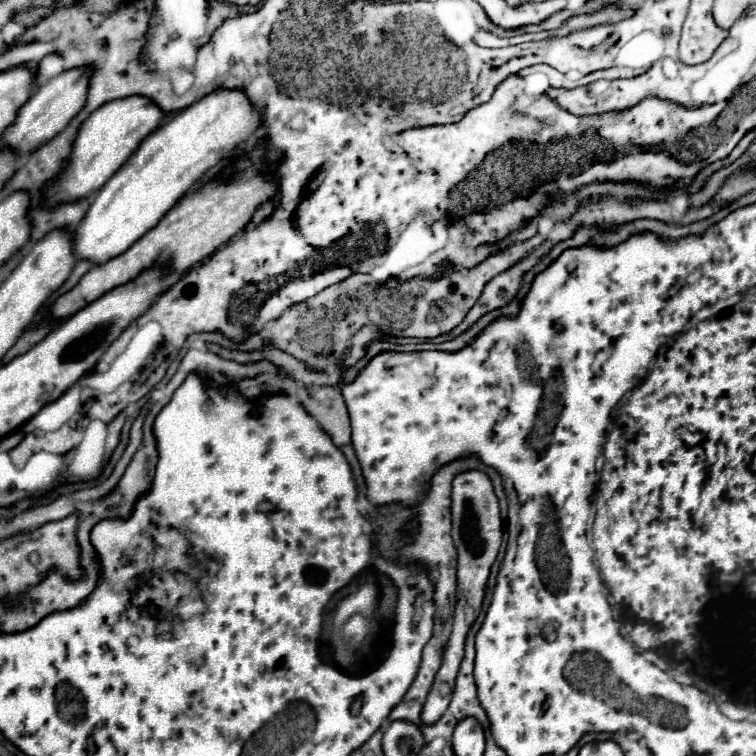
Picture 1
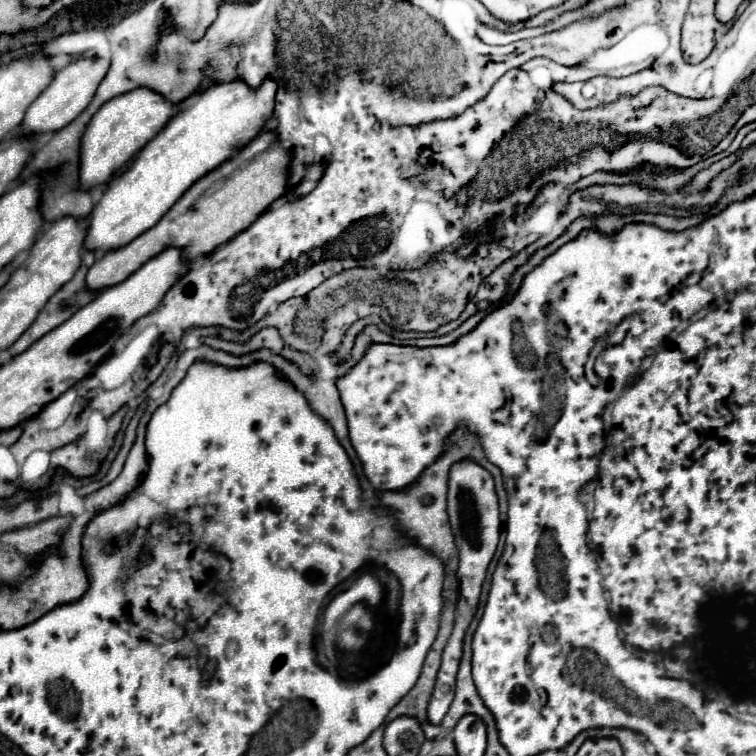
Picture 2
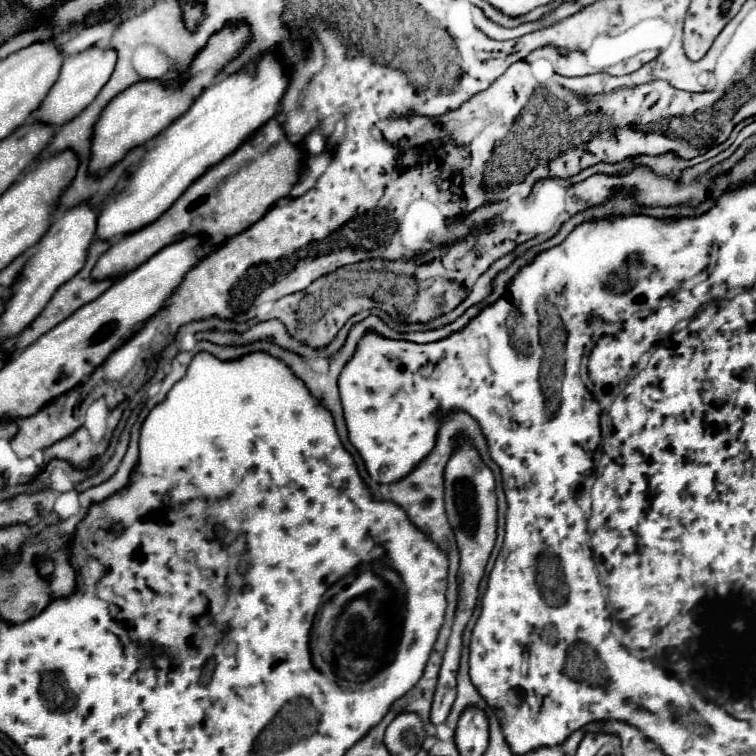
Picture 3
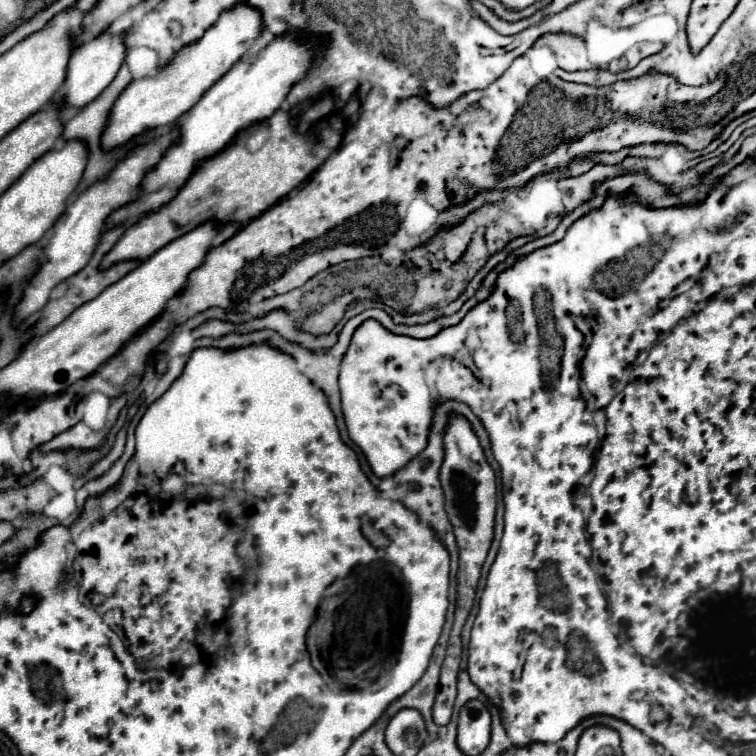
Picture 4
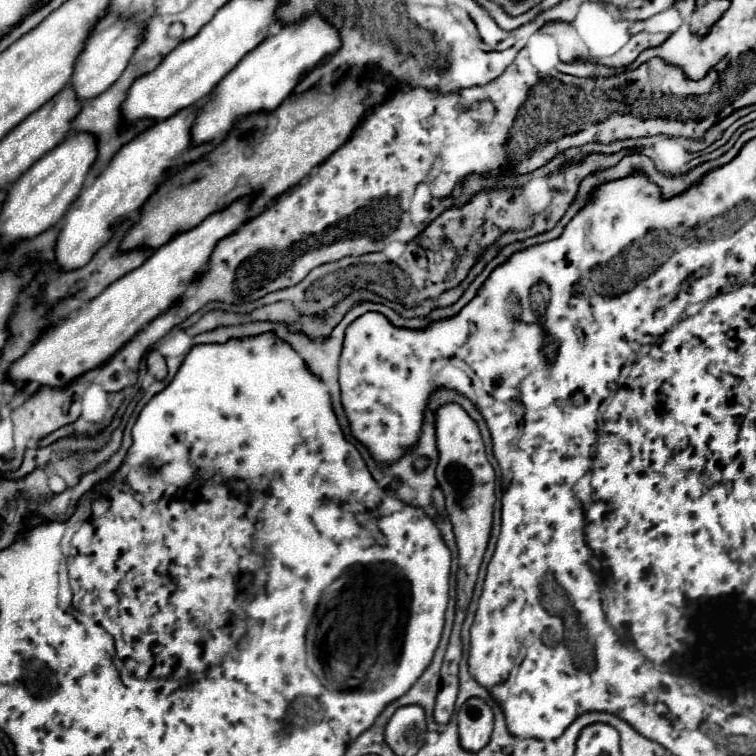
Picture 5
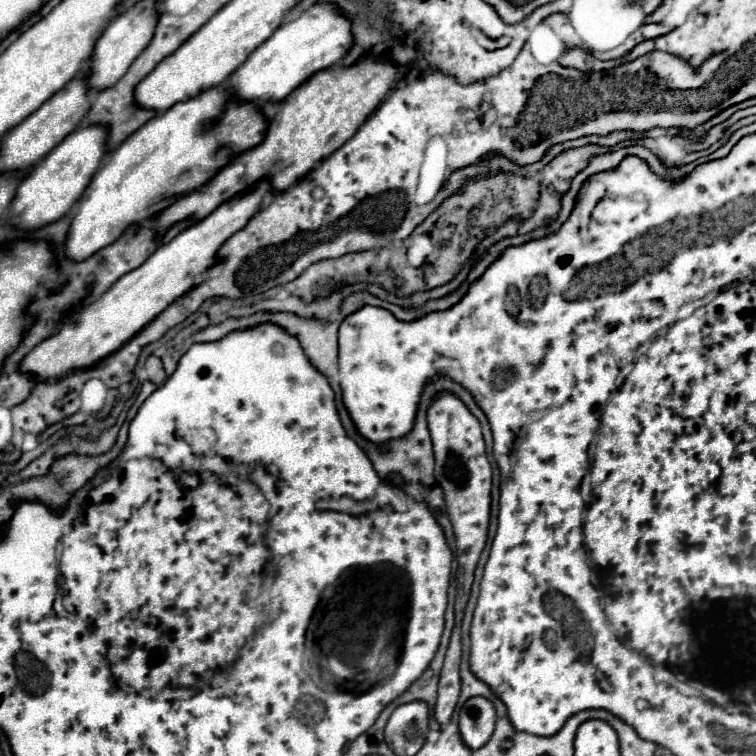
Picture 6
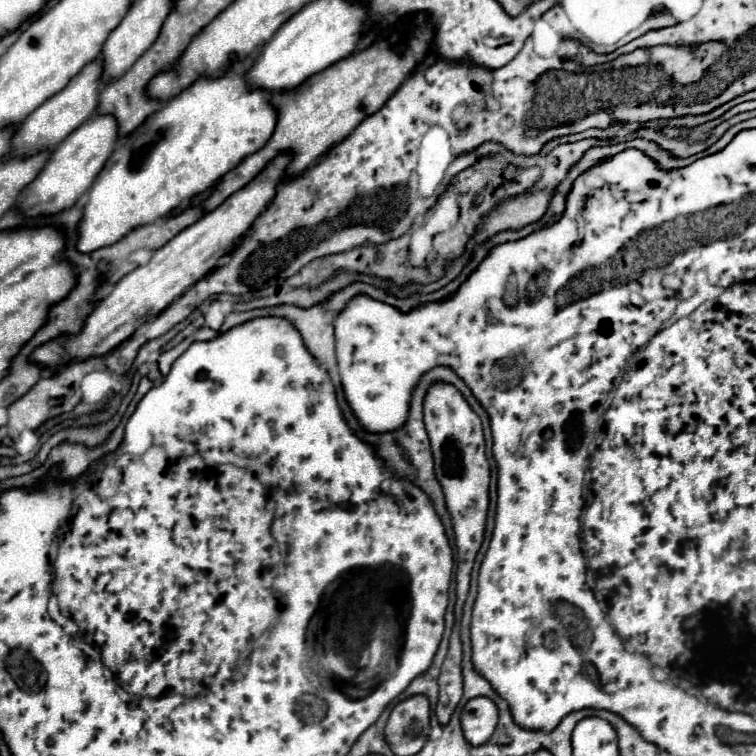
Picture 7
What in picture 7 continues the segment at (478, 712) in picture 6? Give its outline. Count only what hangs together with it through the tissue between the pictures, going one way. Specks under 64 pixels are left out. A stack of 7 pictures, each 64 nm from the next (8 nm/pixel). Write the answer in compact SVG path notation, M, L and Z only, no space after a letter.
M472 698L462 710L462 730L472 746L484 744L498 724L498 708L486 698Z

